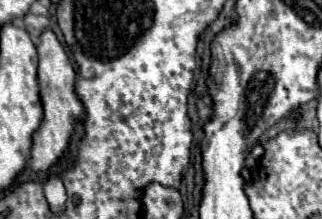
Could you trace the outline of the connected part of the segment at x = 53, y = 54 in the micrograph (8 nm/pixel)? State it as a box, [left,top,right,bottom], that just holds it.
[30,29,82,173]

